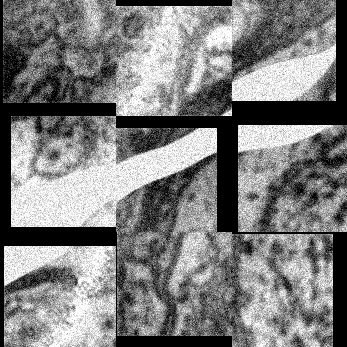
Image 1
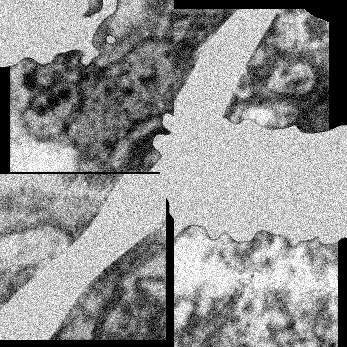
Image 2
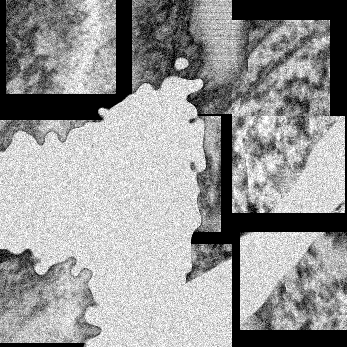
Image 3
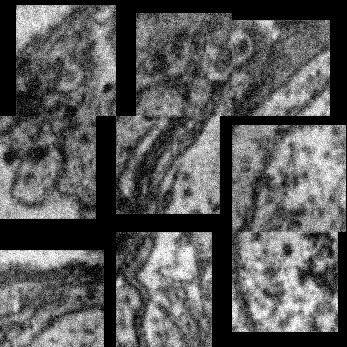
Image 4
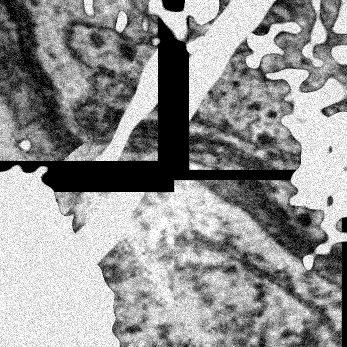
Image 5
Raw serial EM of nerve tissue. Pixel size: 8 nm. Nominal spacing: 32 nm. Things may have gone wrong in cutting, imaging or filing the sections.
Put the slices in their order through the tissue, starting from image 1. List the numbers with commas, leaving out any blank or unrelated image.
1, 5, 4, 3, 2

